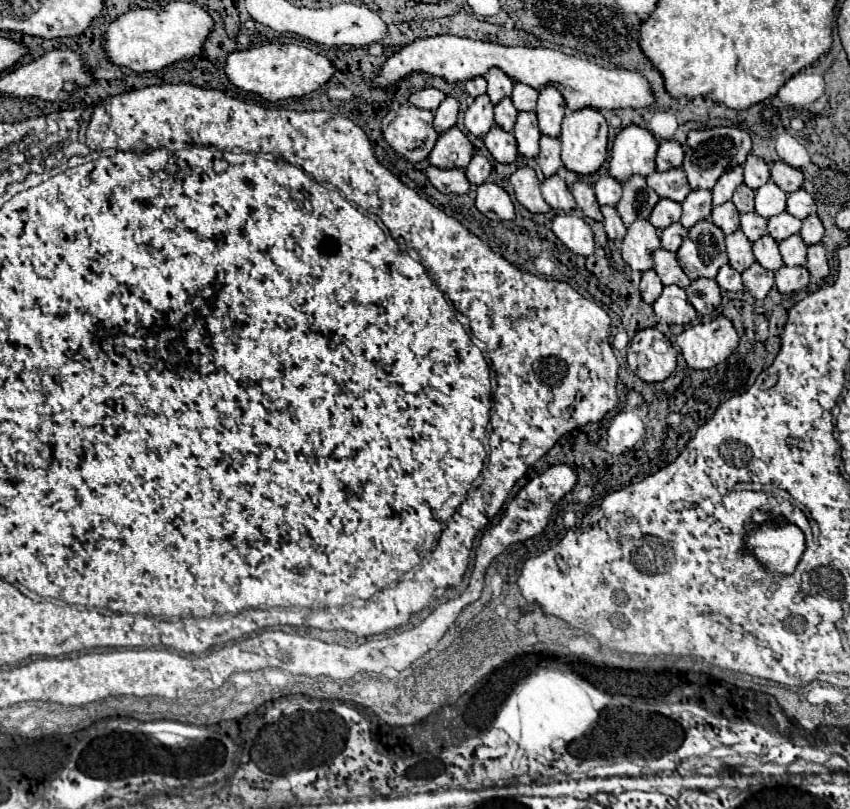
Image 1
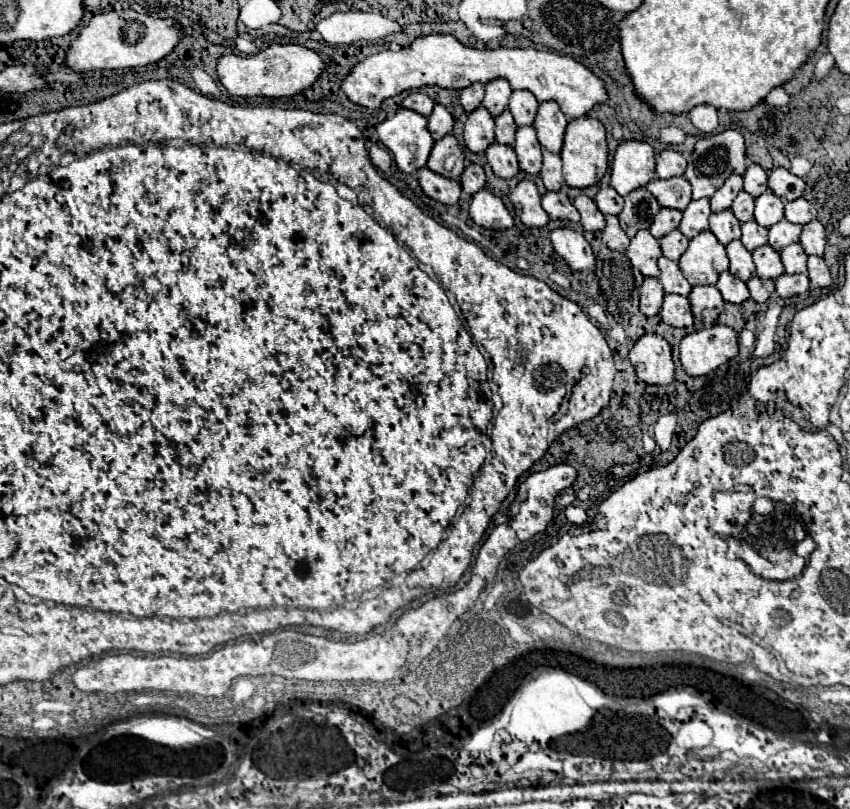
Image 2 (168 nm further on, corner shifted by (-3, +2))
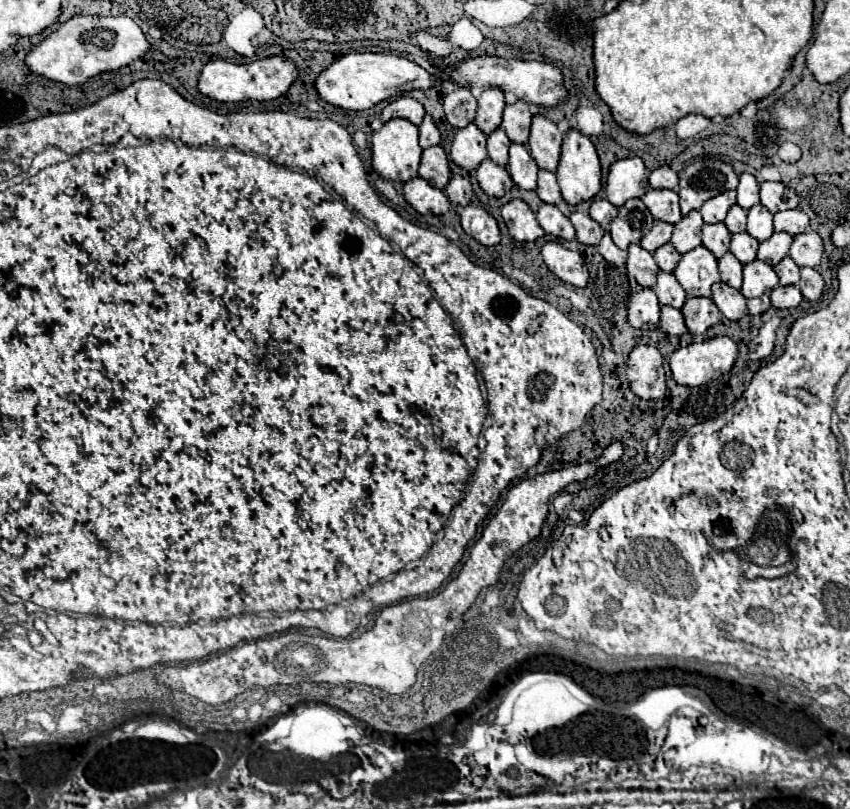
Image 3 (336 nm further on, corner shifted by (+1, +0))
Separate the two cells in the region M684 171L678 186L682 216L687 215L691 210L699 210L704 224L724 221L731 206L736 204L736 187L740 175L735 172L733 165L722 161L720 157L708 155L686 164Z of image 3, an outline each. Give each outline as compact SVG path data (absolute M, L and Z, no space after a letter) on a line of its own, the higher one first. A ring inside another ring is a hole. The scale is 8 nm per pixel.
M710 155L686 164L684 171L678 186L682 216L691 210L701 210L711 197L736 190L740 177L729 162Z
M729 190L705 201L703 206L701 206L701 210L699 210L699 213L701 213L703 217L704 224L724 221L731 206L736 204L736 197L736 190Z

